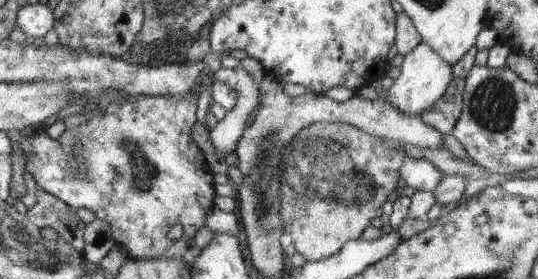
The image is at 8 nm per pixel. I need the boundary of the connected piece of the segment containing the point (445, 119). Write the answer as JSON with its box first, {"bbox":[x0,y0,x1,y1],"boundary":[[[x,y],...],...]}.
{"bbox":[420,77,465,134],"boundary":[[[453,77],[444,96],[432,108],[422,112],[420,115],[422,122],[442,134],[452,134],[452,130],[462,114],[464,88],[465,79]]]}

